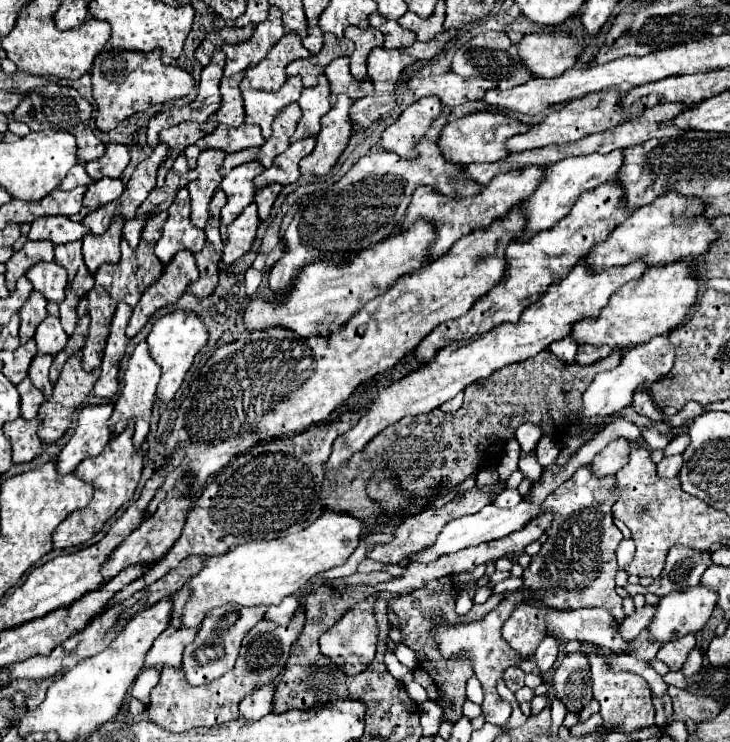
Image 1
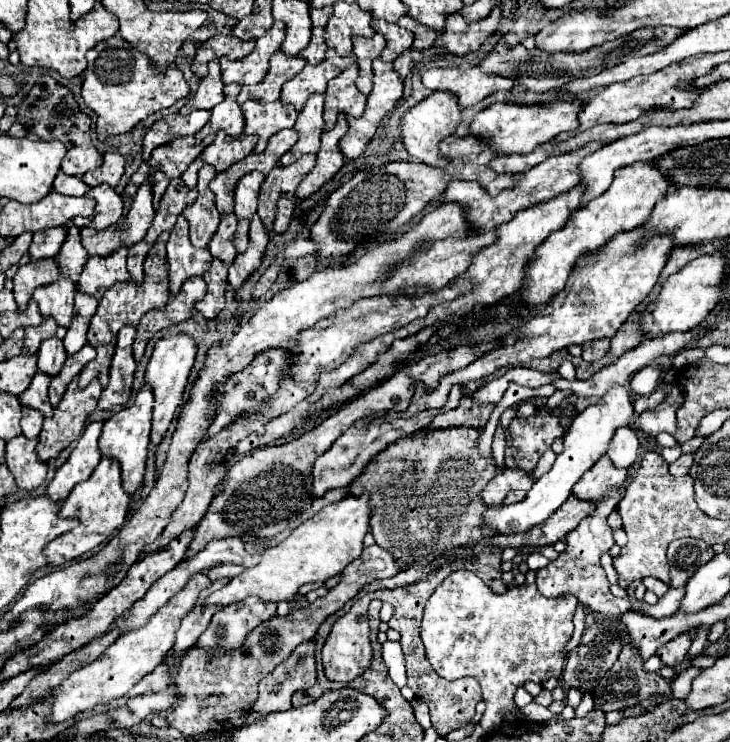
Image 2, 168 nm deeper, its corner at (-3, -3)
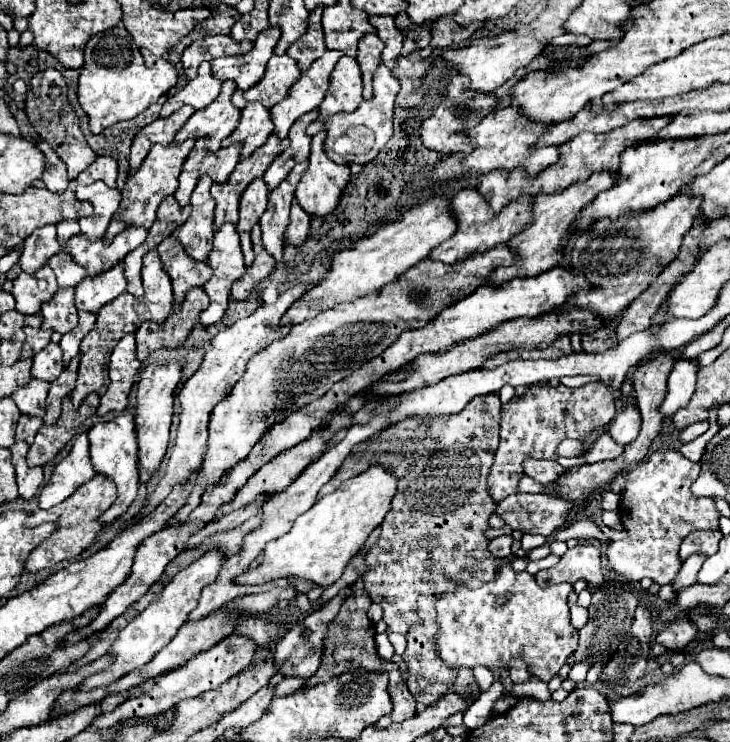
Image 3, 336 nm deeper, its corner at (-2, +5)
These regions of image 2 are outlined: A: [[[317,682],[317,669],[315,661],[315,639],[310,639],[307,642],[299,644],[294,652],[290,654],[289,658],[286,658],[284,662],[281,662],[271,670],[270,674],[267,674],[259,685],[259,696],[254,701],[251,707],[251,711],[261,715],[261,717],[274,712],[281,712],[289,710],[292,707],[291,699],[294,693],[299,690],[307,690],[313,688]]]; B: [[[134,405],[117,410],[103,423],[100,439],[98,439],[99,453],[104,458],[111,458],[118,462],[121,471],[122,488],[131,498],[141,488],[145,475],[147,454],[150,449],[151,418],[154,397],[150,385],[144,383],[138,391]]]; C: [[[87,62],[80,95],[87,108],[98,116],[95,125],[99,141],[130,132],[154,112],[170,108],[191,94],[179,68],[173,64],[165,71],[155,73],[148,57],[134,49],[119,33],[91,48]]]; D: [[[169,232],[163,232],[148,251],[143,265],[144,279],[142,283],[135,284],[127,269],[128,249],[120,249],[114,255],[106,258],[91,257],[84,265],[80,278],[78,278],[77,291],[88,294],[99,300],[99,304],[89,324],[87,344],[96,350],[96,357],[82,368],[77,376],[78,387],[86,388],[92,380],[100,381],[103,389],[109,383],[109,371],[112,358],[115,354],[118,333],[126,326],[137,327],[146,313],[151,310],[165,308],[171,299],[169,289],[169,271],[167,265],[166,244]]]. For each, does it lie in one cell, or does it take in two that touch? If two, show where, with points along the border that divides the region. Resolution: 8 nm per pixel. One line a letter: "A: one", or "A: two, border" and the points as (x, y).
A: one
B: one
C: one
D: two, border (130, 279), (112, 285), (99, 301)

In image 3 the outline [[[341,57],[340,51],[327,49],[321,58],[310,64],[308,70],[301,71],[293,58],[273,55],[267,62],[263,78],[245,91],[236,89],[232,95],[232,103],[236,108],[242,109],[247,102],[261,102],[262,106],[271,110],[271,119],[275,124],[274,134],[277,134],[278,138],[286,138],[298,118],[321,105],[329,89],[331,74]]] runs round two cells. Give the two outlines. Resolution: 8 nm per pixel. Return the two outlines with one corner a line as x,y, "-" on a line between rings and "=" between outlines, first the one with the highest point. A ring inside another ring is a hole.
327,49
321,58
310,64
308,70
301,71
287,96
271,107
274,134
278,138
288,137
291,126
298,118
321,105
329,89
331,74
341,57
340,51
=
273,55
267,62
263,78
245,91
236,89
232,95
232,103
236,108
242,109
247,102
256,101
271,109
287,96
300,75
301,69
293,58

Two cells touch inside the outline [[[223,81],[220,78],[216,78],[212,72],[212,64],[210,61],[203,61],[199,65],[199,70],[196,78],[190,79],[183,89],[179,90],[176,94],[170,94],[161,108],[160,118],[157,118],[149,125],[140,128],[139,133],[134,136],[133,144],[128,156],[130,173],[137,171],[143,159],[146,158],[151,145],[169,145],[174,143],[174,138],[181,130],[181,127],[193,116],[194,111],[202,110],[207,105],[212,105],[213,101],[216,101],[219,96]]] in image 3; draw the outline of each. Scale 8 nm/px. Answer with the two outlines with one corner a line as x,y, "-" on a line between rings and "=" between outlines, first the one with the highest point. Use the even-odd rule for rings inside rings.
210,61
201,62
196,78
190,79
176,94
169,95
160,110
160,117
166,118
186,105
193,106
194,111
212,105
219,96
222,85
223,81
214,77
=
186,105
166,118
157,118
149,125
140,128
134,136
133,144
128,156
130,173
137,171
143,159
146,158
151,145
169,145
174,143
174,138
181,127
193,116
193,106

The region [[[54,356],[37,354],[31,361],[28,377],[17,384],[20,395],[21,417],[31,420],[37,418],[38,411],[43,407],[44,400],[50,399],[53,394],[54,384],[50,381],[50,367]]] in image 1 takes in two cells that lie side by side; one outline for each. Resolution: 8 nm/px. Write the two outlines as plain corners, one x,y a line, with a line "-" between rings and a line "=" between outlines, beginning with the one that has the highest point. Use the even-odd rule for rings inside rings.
37,354
31,361
28,369
28,376
31,382
42,391
45,400
50,399
53,394
54,384
50,381
50,367
54,356
=
29,376
17,384
16,388
20,395
20,416
22,419
31,420
37,418
38,411
43,407
45,400
42,391
35,387

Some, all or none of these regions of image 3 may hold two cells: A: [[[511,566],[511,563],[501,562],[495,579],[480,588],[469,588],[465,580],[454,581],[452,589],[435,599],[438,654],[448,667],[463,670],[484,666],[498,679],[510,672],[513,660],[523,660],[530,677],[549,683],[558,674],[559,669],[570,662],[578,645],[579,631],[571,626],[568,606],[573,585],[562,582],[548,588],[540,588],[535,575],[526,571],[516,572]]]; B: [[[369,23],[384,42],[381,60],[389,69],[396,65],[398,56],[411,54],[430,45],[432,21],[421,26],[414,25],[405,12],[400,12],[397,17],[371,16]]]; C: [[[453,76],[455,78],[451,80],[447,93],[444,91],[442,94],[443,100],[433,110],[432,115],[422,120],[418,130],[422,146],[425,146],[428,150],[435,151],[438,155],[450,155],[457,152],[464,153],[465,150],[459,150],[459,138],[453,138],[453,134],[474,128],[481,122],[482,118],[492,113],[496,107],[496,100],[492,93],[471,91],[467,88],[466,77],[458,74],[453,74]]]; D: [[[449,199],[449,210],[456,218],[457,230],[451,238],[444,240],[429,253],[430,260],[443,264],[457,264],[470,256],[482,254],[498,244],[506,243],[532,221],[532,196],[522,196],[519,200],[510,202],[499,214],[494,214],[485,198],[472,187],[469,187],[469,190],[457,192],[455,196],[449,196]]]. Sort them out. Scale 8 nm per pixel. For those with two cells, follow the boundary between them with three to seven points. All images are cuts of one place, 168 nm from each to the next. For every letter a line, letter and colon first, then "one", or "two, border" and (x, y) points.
A: one
B: two, border (395, 17), (394, 24), (403, 36), (401, 54)
C: one
D: one

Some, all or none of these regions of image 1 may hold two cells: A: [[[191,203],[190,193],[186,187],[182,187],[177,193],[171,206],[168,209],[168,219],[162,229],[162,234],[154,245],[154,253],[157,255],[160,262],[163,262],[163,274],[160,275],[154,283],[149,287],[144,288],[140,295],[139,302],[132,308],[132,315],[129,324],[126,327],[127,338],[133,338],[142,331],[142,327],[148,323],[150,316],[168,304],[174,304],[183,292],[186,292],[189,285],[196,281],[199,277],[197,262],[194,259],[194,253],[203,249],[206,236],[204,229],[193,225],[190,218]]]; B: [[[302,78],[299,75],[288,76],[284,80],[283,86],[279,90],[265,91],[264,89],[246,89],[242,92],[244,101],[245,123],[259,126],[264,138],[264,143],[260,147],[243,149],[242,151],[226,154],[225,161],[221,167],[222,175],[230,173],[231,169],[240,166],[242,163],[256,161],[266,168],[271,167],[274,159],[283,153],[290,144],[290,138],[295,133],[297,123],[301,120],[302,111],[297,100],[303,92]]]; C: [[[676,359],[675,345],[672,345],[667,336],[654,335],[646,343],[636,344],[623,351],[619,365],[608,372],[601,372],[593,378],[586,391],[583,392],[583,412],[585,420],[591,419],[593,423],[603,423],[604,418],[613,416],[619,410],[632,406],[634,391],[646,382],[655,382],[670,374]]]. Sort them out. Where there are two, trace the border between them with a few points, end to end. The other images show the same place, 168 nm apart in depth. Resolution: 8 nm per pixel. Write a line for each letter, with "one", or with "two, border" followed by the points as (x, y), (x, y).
A: two, border (193, 254), (188, 249), (182, 248), (164, 264)
B: two, border (295, 102), (287, 104), (272, 119), (271, 134), (264, 140)
C: one

